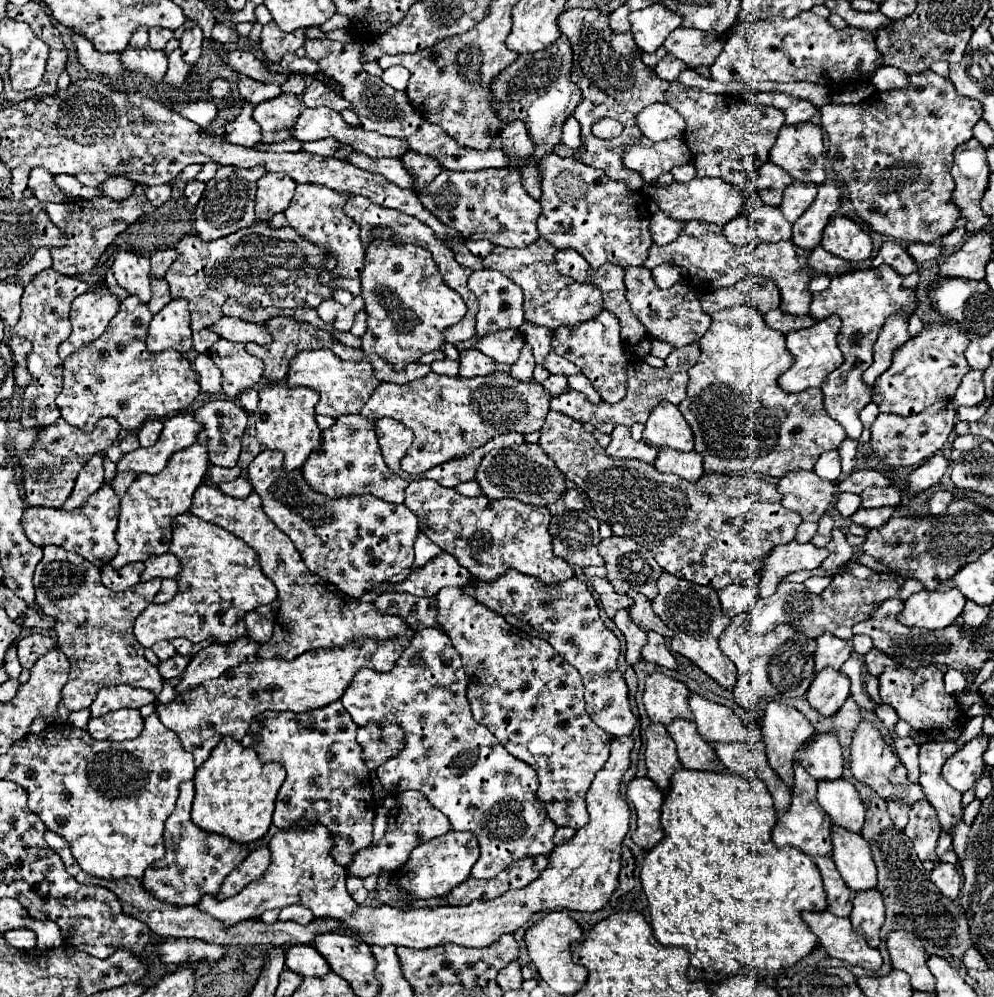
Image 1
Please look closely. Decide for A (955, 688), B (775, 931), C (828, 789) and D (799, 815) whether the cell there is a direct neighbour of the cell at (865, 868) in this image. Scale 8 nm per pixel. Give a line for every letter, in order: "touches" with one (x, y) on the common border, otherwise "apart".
A: apart
B: apart
C: touches (845, 827)
D: touches (830, 839)

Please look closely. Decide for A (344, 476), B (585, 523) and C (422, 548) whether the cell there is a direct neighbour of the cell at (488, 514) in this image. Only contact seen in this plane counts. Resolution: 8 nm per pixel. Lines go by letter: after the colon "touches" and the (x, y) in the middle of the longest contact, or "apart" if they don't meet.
A: touches (404, 493)
B: touches (552, 545)
C: touches (430, 540)

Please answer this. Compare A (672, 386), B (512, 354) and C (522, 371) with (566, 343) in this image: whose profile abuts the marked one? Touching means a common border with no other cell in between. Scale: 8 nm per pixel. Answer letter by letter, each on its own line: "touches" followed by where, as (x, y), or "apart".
A: touches (626, 386)
B: apart
C: apart

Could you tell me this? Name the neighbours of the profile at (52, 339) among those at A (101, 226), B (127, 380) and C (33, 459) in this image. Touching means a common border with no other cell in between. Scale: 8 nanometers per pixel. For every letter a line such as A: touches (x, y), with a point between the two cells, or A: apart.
A: touches (63, 273)
B: touches (60, 390)
C: touches (39, 426)

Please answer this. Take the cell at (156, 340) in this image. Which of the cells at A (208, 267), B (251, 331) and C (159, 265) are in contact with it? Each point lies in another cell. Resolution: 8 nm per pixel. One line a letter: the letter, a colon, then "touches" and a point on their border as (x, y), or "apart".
A: touches (188, 309)
B: apart
C: apart

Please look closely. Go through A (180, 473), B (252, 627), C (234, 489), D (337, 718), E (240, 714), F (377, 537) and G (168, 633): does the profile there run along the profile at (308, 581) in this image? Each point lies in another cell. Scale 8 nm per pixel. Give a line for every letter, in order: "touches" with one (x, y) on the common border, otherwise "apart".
A: touches (192, 496)
B: touches (271, 635)
C: touches (226, 493)
D: apart
E: touches (336, 647)
F: touches (304, 560)
G: touches (244, 543)

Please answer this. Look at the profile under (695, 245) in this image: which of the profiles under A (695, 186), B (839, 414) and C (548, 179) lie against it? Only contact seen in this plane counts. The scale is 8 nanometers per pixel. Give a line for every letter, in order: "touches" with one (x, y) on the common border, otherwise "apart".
A: touches (705, 222)
B: touches (810, 303)
C: touches (647, 254)

